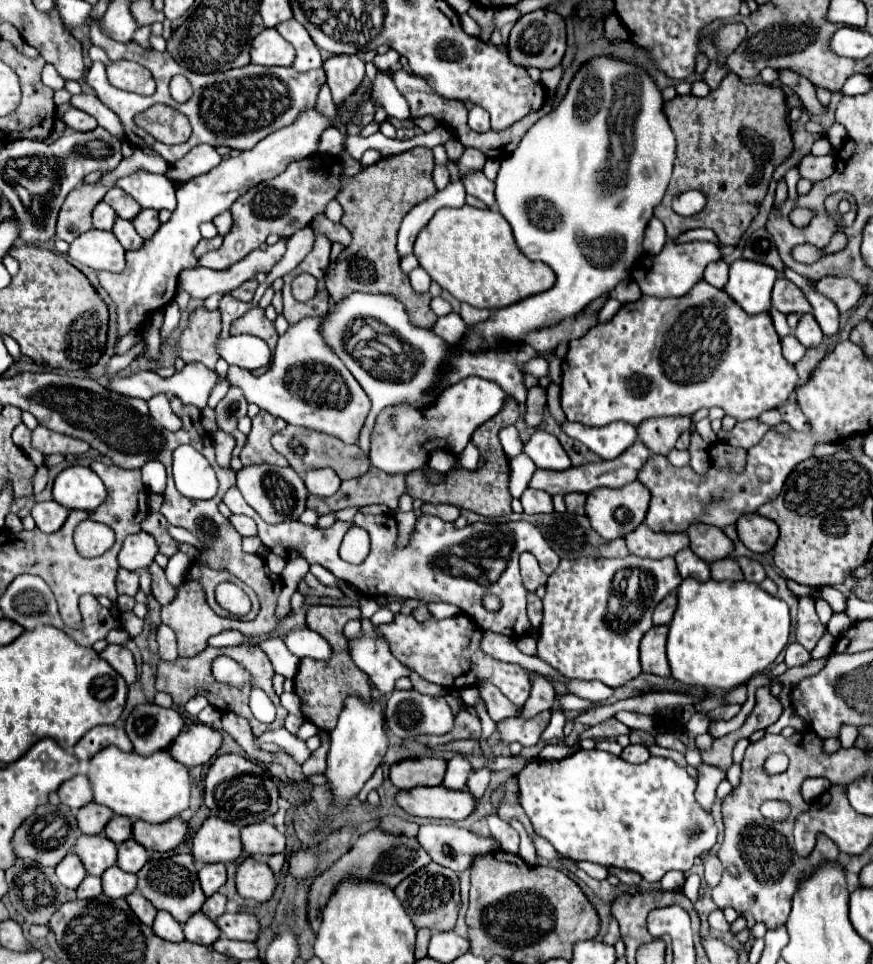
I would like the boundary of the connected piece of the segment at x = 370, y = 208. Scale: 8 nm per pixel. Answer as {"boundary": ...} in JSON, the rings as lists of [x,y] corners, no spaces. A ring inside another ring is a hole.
{"boundary":[[[414,148],[396,156],[386,156],[376,164],[364,168],[360,174],[342,180],[338,202],[344,208],[342,224],[352,232],[352,242],[346,246],[338,260],[330,264],[326,274],[326,290],[332,302],[340,302],[352,292],[366,294],[392,294],[404,302],[412,322],[420,328],[432,328],[436,314],[430,310],[432,296],[414,292],[408,276],[400,268],[400,256],[396,252],[396,234],[402,218],[422,200],[436,194],[432,182],[434,156],[430,148]]]}

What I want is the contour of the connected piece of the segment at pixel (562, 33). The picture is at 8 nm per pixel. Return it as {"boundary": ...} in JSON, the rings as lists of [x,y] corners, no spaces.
{"boundary":[[[536,10],[536,12],[524,14],[514,24],[510,42],[508,42],[508,56],[514,64],[520,64],[524,68],[536,66],[540,70],[548,70],[560,64],[564,52],[566,52],[566,24],[558,12]]]}

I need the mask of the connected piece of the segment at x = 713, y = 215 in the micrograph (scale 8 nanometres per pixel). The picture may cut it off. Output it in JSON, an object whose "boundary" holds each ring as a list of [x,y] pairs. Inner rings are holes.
{"boundary":[[[726,72],[726,78],[708,96],[704,98],[676,96],[674,100],[668,100],[664,104],[664,114],[676,136],[676,160],[674,160],[672,180],[668,184],[668,190],[660,206],[656,206],[654,216],[662,220],[670,240],[676,240],[682,232],[704,226],[714,230],[722,244],[736,246],[742,234],[748,230],[752,218],[758,214],[758,204],[766,196],[768,184],[772,182],[774,168],[780,166],[794,152],[790,122],[786,120],[786,100],[782,88],[768,86],[768,84],[744,84],[736,74]],[[692,188],[706,194],[708,198],[706,208],[700,214],[686,216],[686,218],[674,214],[670,208],[672,198]]]}

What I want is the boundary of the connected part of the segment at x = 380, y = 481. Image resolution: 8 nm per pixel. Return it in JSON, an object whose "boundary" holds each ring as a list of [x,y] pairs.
{"boundary":[[[372,466],[364,476],[344,480],[332,498],[308,496],[306,508],[316,510],[318,516],[368,504],[384,504],[390,510],[396,510],[402,494],[406,494],[406,474],[386,474]]]}

